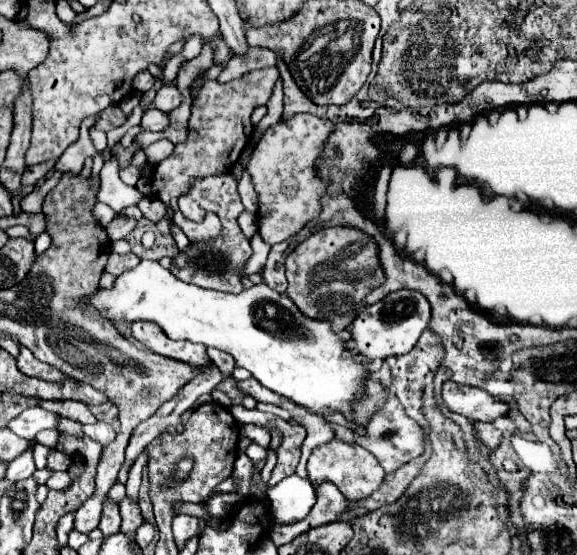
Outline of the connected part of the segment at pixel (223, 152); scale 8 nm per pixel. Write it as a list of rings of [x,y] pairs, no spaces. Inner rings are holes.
[[[275,66],[263,70],[249,70],[241,78],[235,78],[225,84],[217,80],[203,80],[203,76],[205,76],[203,72],[197,76],[197,80],[201,80],[201,88],[193,98],[191,118],[187,126],[187,140],[175,144],[173,154],[155,164],[151,174],[151,198],[161,200],[165,206],[173,210],[173,222],[185,232],[189,242],[215,240],[220,235],[221,222],[212,212],[207,213],[200,223],[187,220],[177,208],[177,196],[181,196],[181,192],[189,188],[189,180],[197,176],[221,176],[231,170],[231,166],[239,160],[243,148],[251,140],[253,134],[251,112],[257,106],[267,104],[279,72]]]

